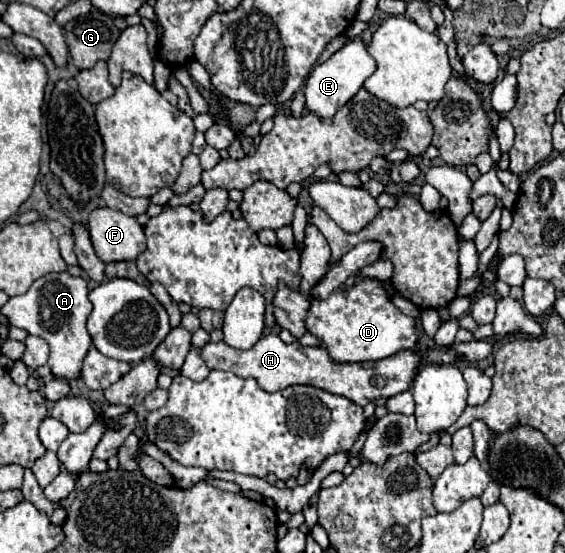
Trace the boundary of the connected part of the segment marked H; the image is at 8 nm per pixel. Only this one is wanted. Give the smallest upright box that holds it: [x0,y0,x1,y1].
[198,334,422,406]

